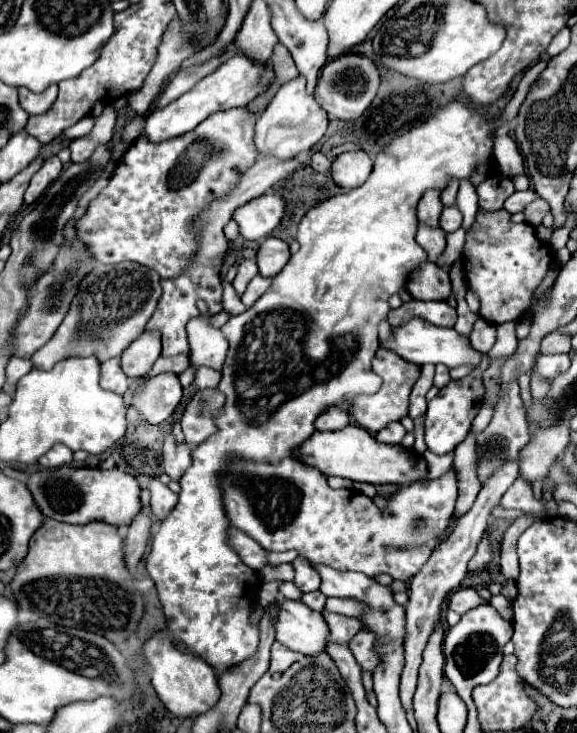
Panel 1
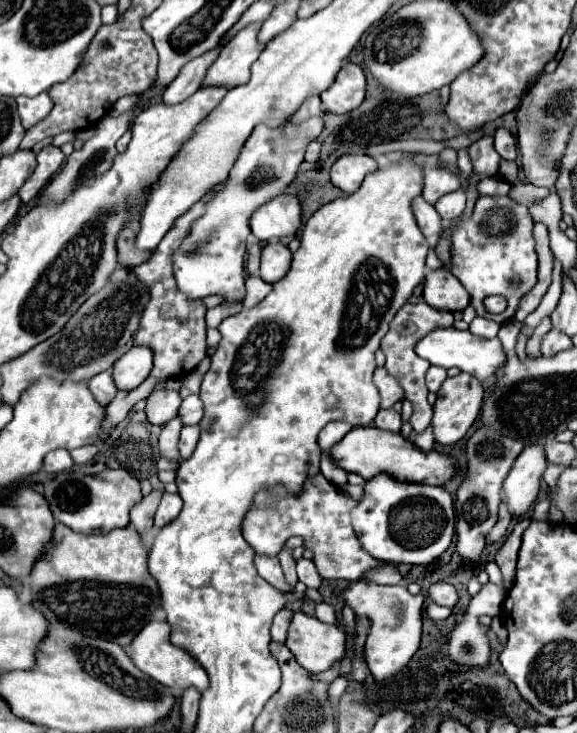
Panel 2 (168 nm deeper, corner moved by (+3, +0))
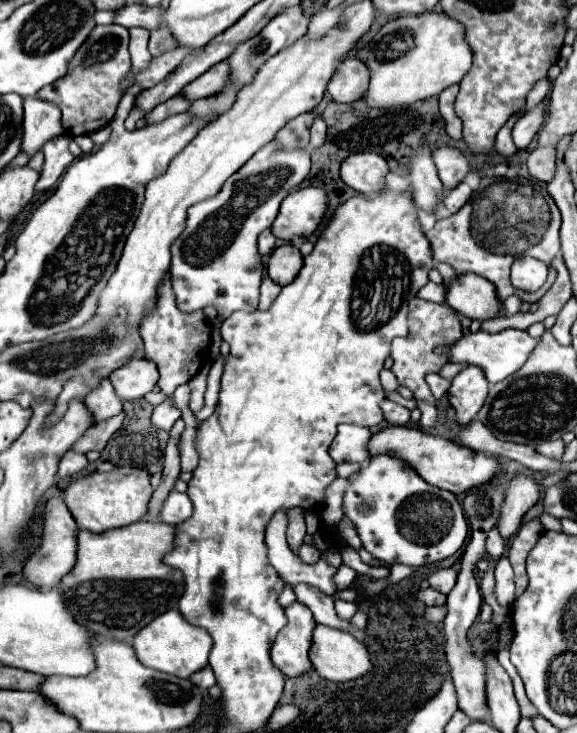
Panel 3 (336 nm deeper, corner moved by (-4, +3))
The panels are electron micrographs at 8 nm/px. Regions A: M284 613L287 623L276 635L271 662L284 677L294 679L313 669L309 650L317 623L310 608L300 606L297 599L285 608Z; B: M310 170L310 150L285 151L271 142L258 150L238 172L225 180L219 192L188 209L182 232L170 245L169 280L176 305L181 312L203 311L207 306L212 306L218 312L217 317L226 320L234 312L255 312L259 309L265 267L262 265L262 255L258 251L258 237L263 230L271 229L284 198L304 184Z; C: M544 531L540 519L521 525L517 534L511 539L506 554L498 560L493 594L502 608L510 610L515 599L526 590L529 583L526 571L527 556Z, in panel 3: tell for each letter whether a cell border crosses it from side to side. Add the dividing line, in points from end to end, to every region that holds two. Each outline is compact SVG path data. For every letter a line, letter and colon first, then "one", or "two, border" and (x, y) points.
A: one
B: one
C: two, border (506, 554), (513, 571), (514, 595), (516, 597)

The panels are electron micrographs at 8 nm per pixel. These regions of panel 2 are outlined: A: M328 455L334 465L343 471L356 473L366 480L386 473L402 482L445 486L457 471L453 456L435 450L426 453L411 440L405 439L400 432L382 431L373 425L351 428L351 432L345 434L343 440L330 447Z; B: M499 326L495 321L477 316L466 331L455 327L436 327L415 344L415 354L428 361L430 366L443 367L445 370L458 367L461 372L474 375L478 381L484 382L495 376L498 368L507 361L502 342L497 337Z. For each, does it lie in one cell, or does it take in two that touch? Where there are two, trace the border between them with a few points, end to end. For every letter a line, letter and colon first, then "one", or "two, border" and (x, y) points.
A: one
B: two, border (468, 330), (485, 338), (496, 336)

